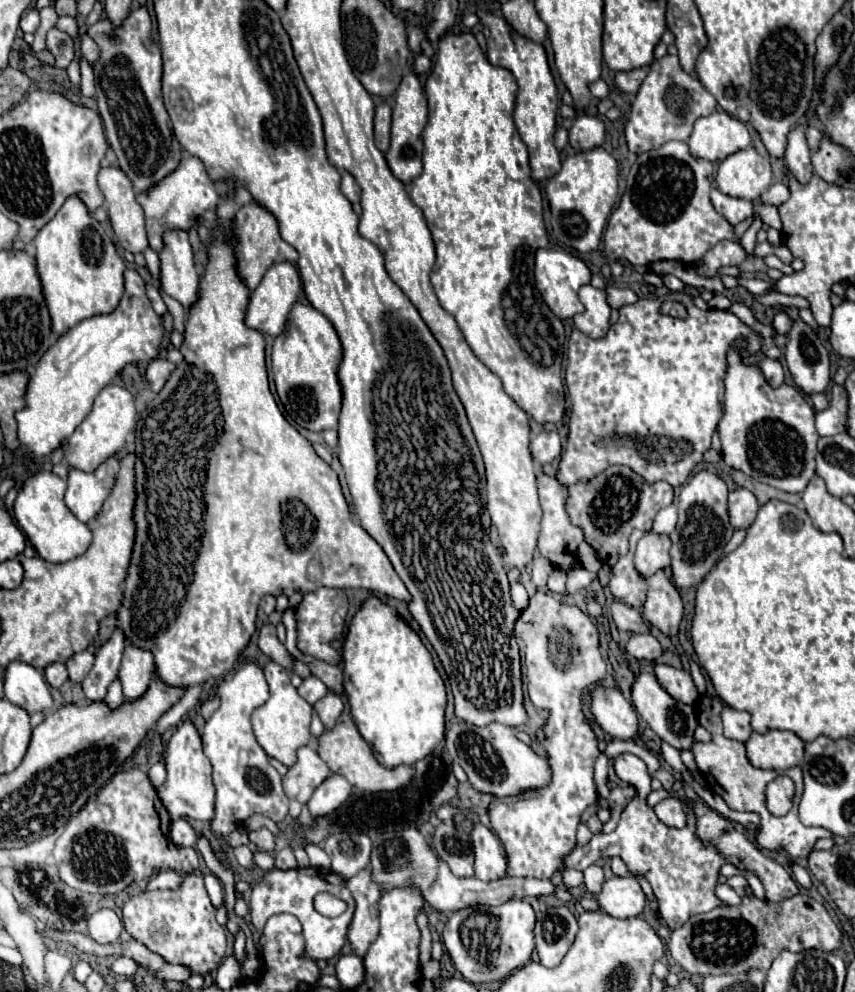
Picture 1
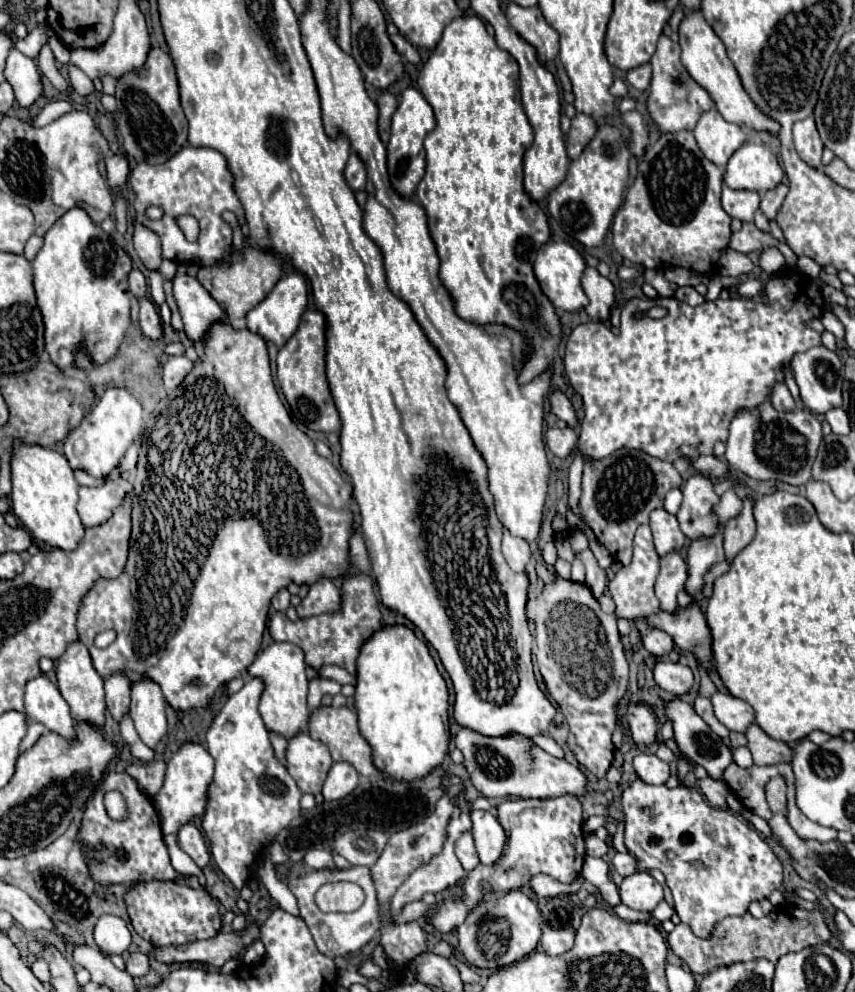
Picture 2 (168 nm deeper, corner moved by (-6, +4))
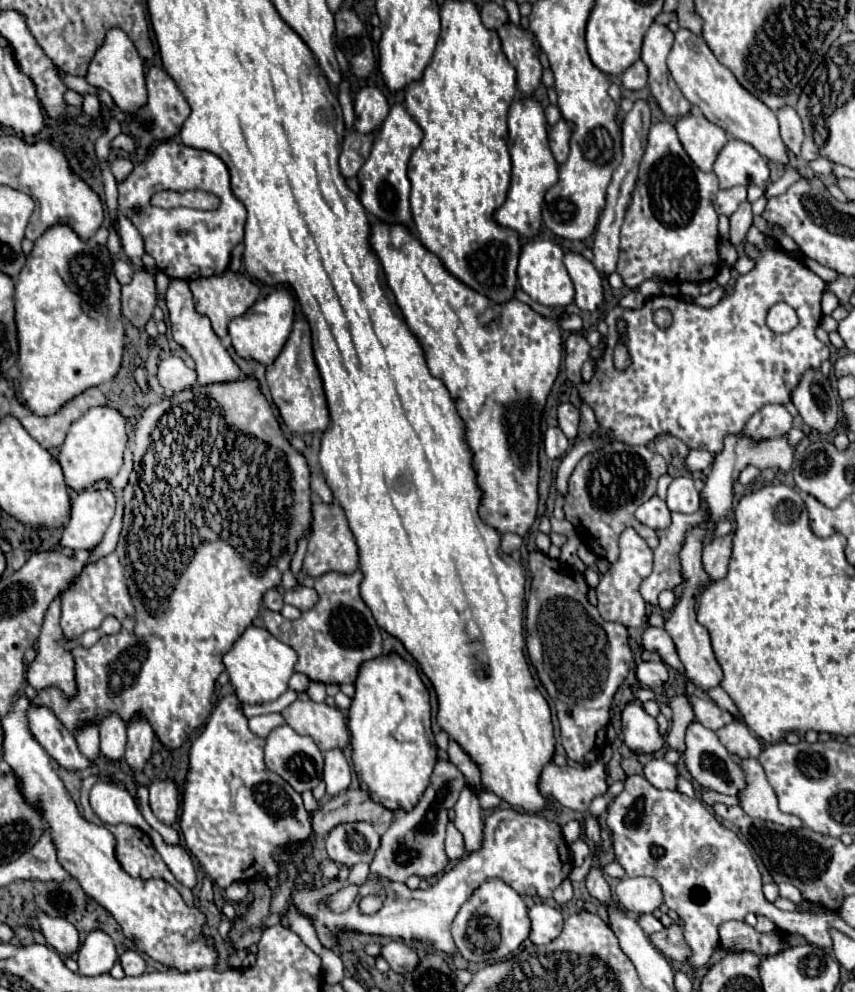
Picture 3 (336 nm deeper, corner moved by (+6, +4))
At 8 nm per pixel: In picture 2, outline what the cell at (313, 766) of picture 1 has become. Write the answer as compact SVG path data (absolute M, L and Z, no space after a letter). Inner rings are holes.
M299 732L289 738L285 752L287 772L297 782L301 792L319 794L327 772L333 764L327 746L319 740L313 740L307 732Z

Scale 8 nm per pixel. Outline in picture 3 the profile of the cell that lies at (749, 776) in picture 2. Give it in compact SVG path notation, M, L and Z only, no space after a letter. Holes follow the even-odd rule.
M747 758L739 762L739 768L745 772L745 788L741 790L739 804L751 818L761 818L767 822L781 824L785 828L801 828L803 822L793 814L783 814L777 808L777 796L767 782L765 770L759 760Z

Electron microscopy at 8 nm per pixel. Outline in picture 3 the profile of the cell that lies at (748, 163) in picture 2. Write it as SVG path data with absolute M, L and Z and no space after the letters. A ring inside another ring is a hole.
M729 140L719 152L713 172L719 178L719 188L733 186L765 186L769 182L769 166L751 144Z

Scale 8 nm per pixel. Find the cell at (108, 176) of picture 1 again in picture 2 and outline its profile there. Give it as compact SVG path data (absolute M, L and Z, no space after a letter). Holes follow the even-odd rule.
M135 224L135 234L133 234L133 246L147 270L159 270L161 266L161 240L149 232L149 228Z

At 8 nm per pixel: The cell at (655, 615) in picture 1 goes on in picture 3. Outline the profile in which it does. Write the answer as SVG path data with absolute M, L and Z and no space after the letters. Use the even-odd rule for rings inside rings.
M703 508L695 514L679 514L673 512L673 522L669 528L659 530L659 546L653 550L655 560L653 560L653 572L643 580L641 584L641 596L657 606L657 596L663 590L675 590L681 584L681 564L679 564L679 550L683 544L683 532L699 524L703 516Z

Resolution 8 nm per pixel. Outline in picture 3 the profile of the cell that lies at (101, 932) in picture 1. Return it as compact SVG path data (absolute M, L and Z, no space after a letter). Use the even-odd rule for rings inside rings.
M99 928L91 930L77 952L79 974L85 976L107 974L115 962L117 962L117 952L111 936Z

